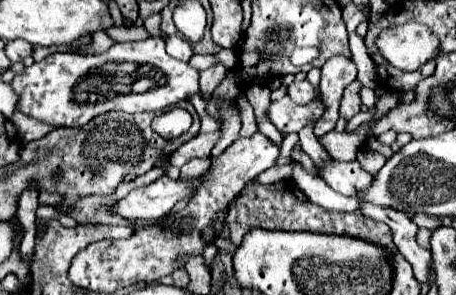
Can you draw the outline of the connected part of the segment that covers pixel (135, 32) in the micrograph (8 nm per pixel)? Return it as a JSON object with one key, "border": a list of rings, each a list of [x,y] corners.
{"border":[[[141,25],[141,27],[111,27],[107,29],[107,35],[115,41],[137,41],[137,39],[147,39],[149,33],[147,29]]]}

